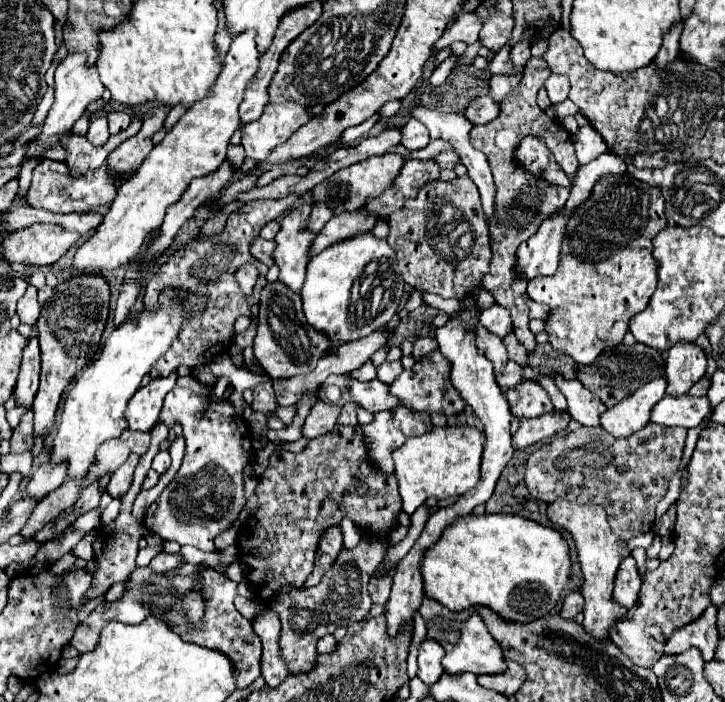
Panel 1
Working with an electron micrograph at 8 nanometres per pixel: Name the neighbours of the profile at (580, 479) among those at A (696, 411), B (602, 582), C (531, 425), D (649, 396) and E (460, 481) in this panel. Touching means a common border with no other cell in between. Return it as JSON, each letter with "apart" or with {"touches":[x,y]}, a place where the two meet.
{"A":{"touches":[668,425]},"B":{"touches":[605,513]},"C":{"touches":[545,441]},"D":{"touches":[622,437]},"E":"apart"}

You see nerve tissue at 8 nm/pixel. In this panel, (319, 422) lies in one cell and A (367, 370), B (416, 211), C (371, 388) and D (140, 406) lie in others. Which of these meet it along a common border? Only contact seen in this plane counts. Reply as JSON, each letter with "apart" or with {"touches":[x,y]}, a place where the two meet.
{"A":"apart","B":"apart","C":{"touches":[328,402]},"D":"apart"}

